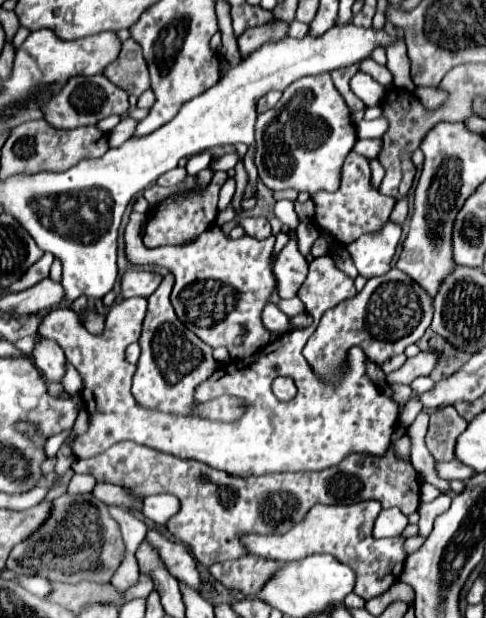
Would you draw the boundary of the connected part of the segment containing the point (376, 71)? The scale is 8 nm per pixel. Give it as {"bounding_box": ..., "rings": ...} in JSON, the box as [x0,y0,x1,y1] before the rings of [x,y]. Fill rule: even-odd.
{"bounding_box":[360,58,392,87],"rings":[[[366,58],[366,62],[362,62],[360,64],[360,70],[362,72],[366,72],[366,74],[370,74],[374,80],[378,81],[378,83],[385,87],[385,80],[387,78],[392,78],[392,74],[390,74],[390,70],[386,68],[386,66],[380,66],[378,62],[374,62],[372,58]]]}

